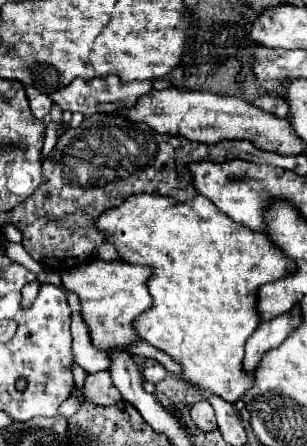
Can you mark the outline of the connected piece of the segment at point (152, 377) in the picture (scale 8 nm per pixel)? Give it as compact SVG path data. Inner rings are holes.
M147 358L145 368L143 368L143 378L145 378L147 382L157 384L157 382L161 382L165 376L167 376L167 370L165 370L163 366L159 366L159 362L155 362L155 360Z

